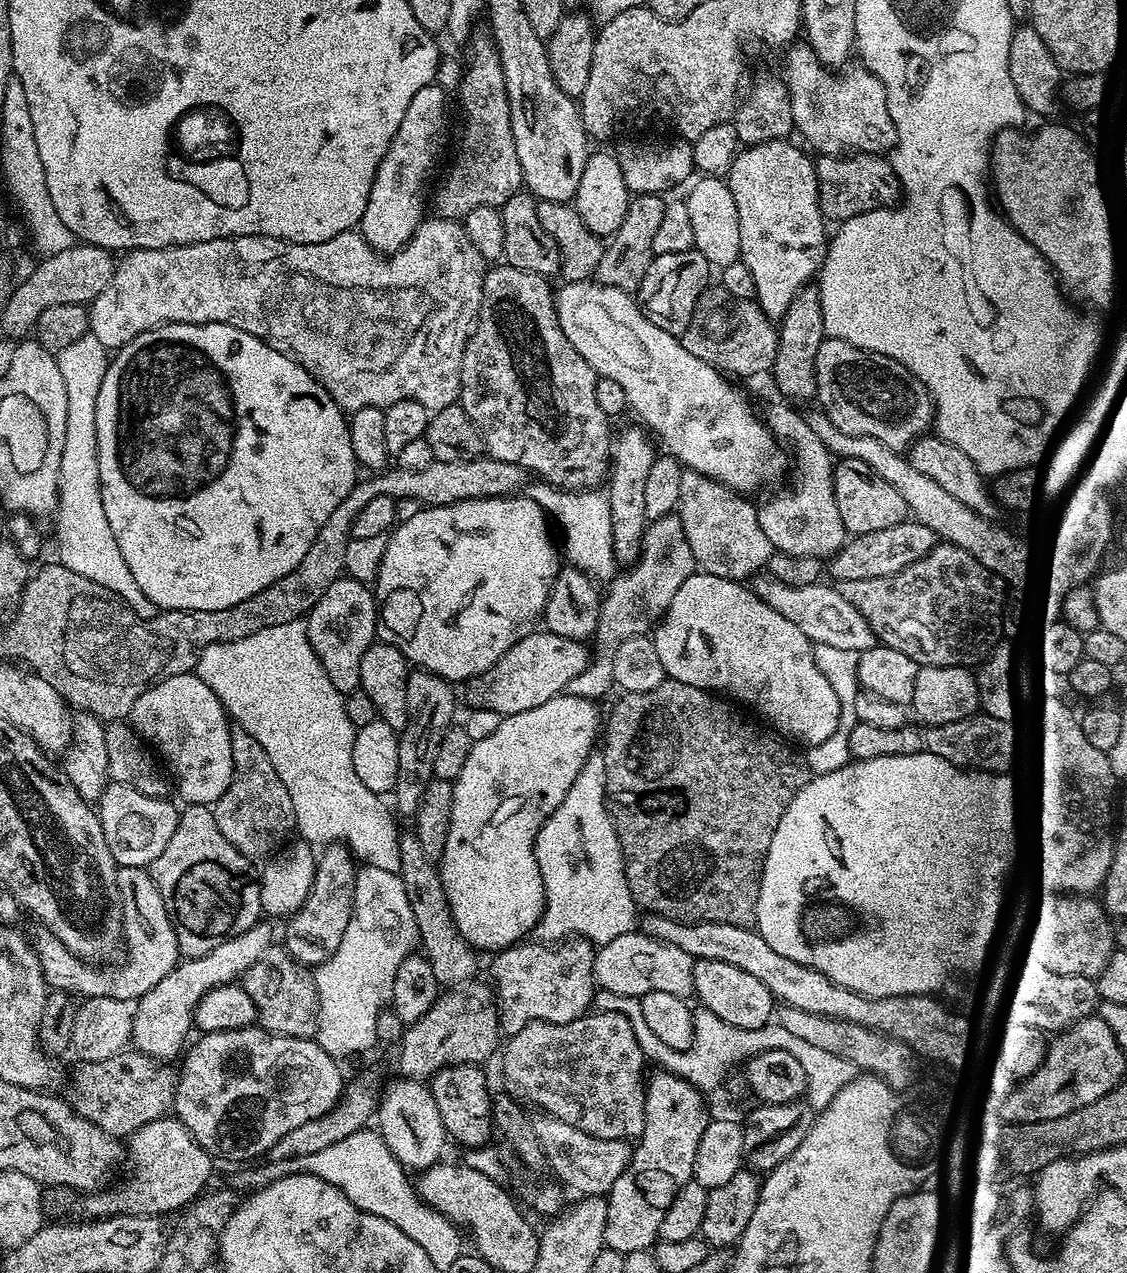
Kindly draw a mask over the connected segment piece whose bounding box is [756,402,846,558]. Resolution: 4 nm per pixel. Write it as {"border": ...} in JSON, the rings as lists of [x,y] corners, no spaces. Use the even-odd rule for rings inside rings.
{"border":[[[789,403],[772,404],[762,419],[769,432],[781,445],[789,444],[796,455],[796,469],[792,472],[792,485],[776,492],[766,502],[758,504],[756,517],[762,534],[772,543],[773,549],[787,556],[815,556],[827,558],[844,544],[846,533],[832,493],[832,465],[834,456],[824,444],[820,434],[804,421]]]}

